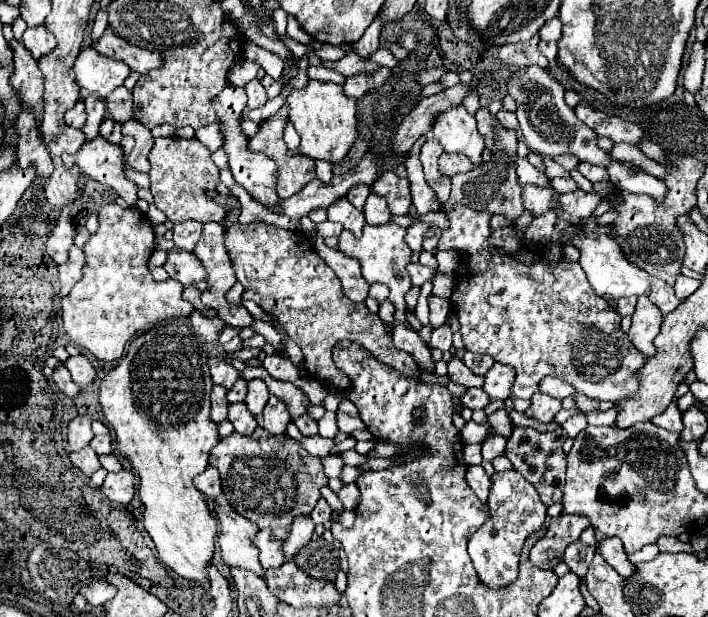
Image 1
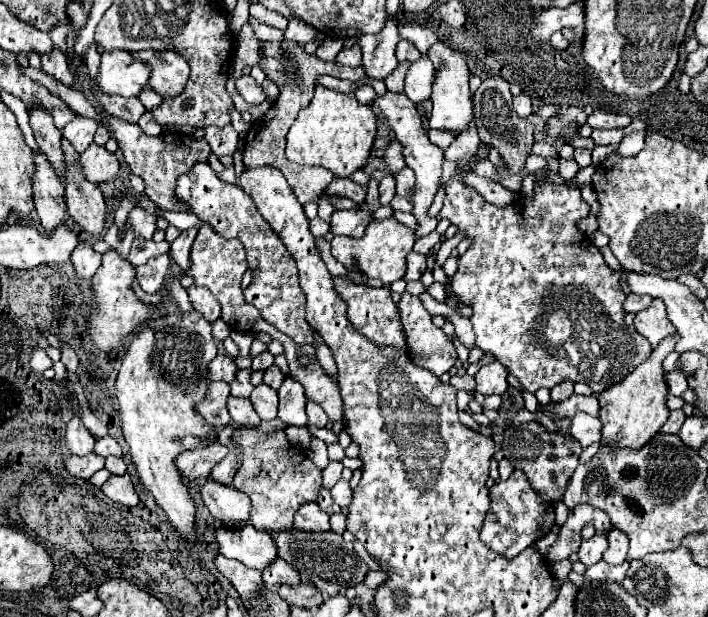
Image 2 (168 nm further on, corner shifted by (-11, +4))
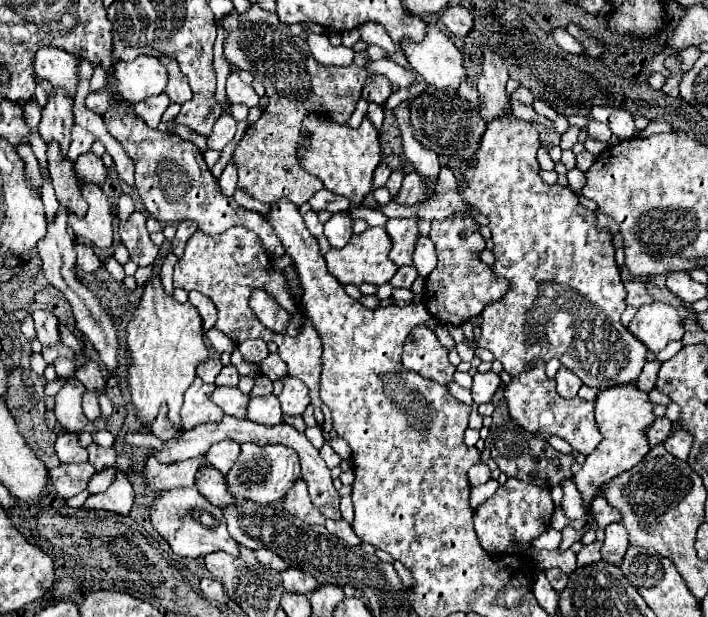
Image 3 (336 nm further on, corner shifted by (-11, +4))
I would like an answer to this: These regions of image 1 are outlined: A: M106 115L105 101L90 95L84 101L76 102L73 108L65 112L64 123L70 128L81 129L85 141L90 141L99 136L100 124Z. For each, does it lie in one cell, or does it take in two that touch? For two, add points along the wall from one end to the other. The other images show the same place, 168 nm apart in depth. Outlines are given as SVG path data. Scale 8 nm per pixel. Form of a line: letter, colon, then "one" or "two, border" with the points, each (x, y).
A: two, border (84, 101), (86, 117), (81, 128)

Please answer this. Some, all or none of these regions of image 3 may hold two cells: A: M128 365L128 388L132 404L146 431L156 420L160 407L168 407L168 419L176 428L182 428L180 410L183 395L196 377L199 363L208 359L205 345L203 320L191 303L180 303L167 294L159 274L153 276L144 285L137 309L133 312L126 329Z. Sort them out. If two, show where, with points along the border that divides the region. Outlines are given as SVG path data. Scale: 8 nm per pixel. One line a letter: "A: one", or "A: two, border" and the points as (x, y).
A: one

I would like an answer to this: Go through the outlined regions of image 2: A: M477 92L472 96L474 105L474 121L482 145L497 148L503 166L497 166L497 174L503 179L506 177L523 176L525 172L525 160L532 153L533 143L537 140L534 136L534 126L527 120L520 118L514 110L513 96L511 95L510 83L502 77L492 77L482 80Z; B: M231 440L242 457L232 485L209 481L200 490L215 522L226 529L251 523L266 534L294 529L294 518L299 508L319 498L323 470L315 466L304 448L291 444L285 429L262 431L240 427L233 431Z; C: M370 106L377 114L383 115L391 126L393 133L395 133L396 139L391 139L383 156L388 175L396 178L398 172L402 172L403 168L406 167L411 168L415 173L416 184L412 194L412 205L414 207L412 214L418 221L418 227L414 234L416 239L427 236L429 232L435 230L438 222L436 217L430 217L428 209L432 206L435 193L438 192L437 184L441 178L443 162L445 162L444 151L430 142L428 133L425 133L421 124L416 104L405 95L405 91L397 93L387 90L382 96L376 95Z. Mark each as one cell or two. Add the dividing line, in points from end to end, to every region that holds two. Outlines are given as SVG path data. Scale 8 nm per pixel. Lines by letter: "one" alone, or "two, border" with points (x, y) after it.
A: one
B: two, border (231, 487), (236, 487), (249, 498), (251, 502), (250, 522)
C: two, border (396, 138), (403, 146), (402, 156), (407, 166)

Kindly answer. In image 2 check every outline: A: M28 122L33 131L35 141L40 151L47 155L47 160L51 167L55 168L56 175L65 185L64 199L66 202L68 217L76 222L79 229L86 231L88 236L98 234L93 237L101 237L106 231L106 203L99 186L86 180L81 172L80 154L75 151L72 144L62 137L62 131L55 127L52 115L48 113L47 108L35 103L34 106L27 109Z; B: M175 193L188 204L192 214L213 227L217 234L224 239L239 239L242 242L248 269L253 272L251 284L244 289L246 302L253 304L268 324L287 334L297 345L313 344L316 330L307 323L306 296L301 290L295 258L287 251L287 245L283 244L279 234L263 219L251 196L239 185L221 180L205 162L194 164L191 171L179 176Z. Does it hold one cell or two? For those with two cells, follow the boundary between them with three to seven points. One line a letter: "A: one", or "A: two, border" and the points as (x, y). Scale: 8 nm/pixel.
A: two, border (62, 137), (61, 150), (65, 162), (63, 181)
B: one

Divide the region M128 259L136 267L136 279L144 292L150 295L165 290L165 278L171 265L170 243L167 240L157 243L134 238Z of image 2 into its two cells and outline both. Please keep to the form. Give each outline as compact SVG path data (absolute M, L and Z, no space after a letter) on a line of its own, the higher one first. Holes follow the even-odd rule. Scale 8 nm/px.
M134 238L128 259L133 266L139 267L155 256L167 253L170 253L170 243L167 240L157 243L153 240Z
M170 253L160 254L148 260L146 264L136 267L136 279L139 286L149 295L165 290L169 266L171 265Z

